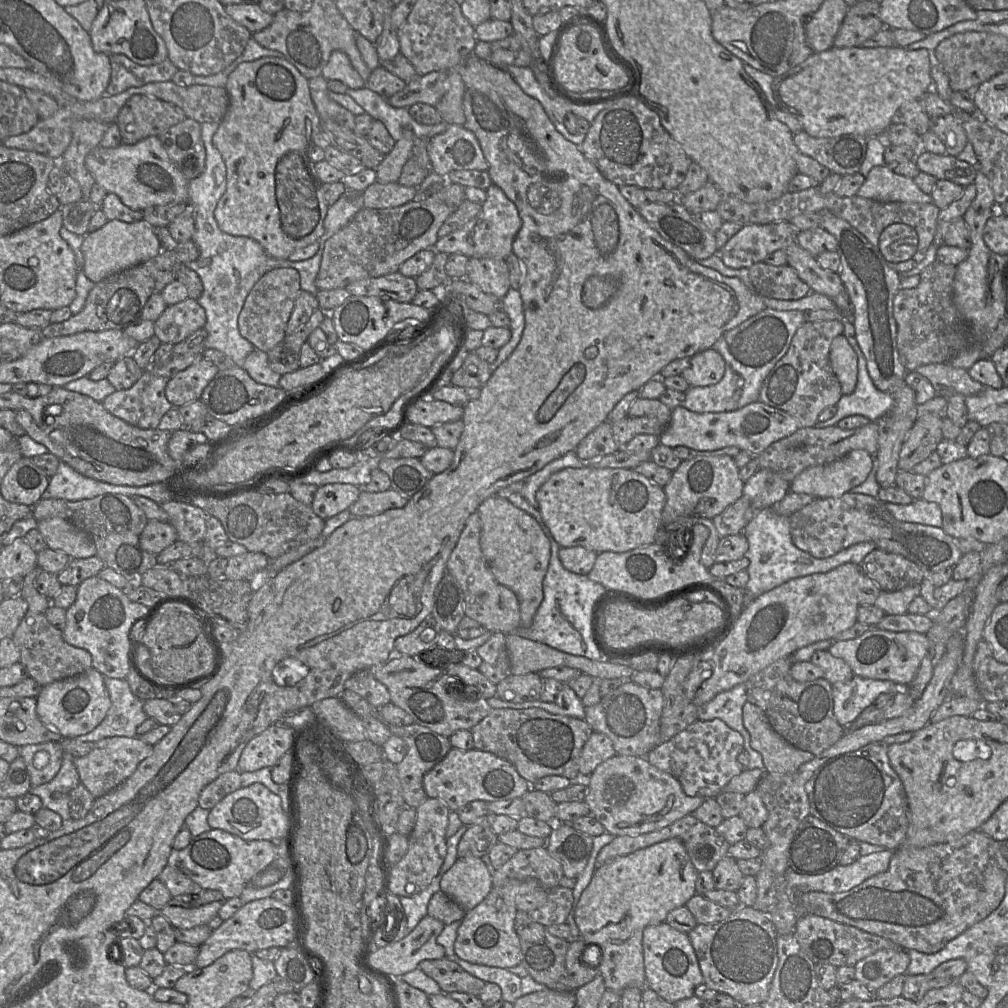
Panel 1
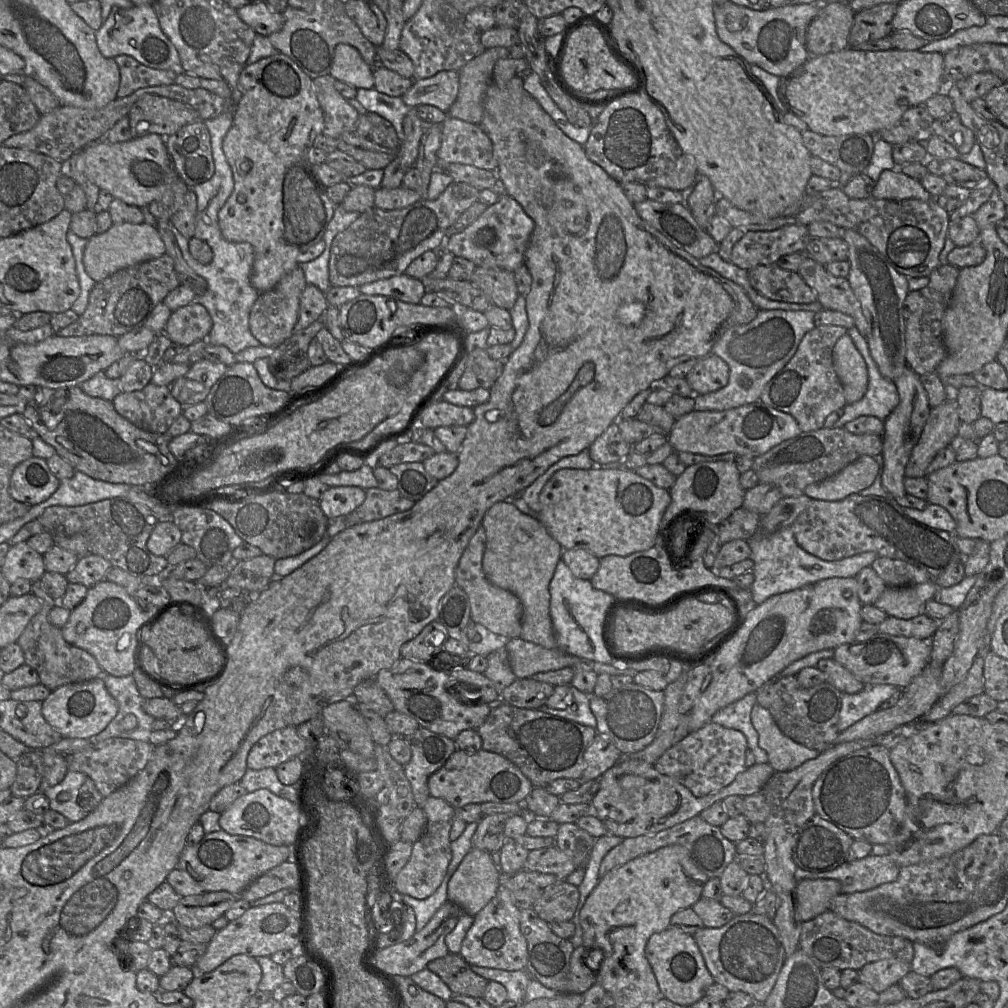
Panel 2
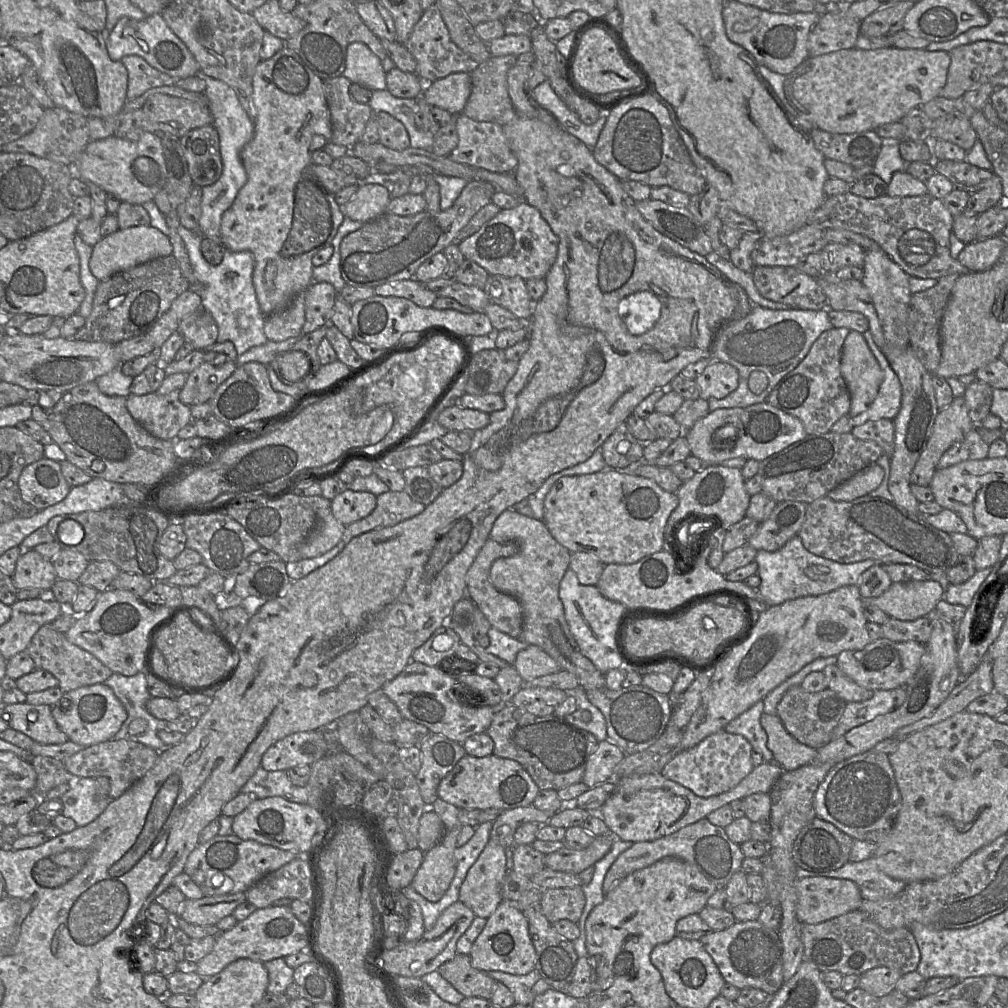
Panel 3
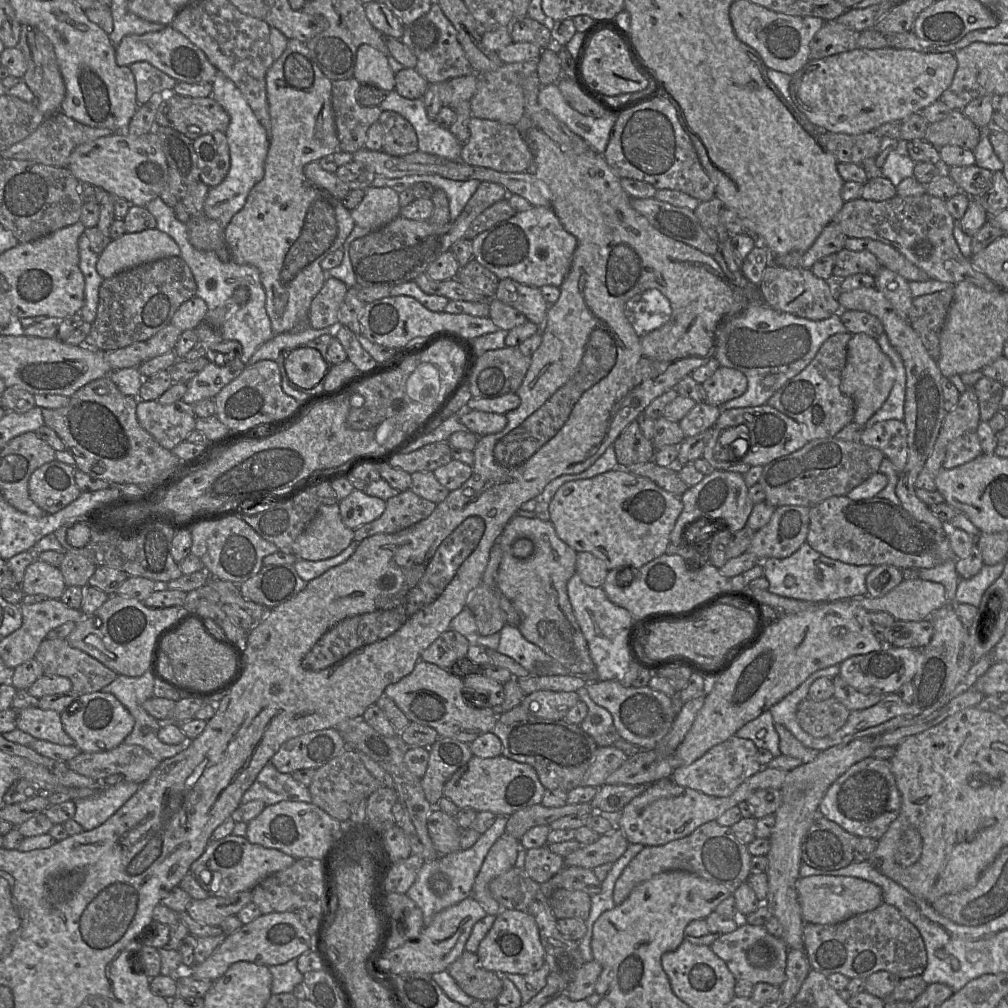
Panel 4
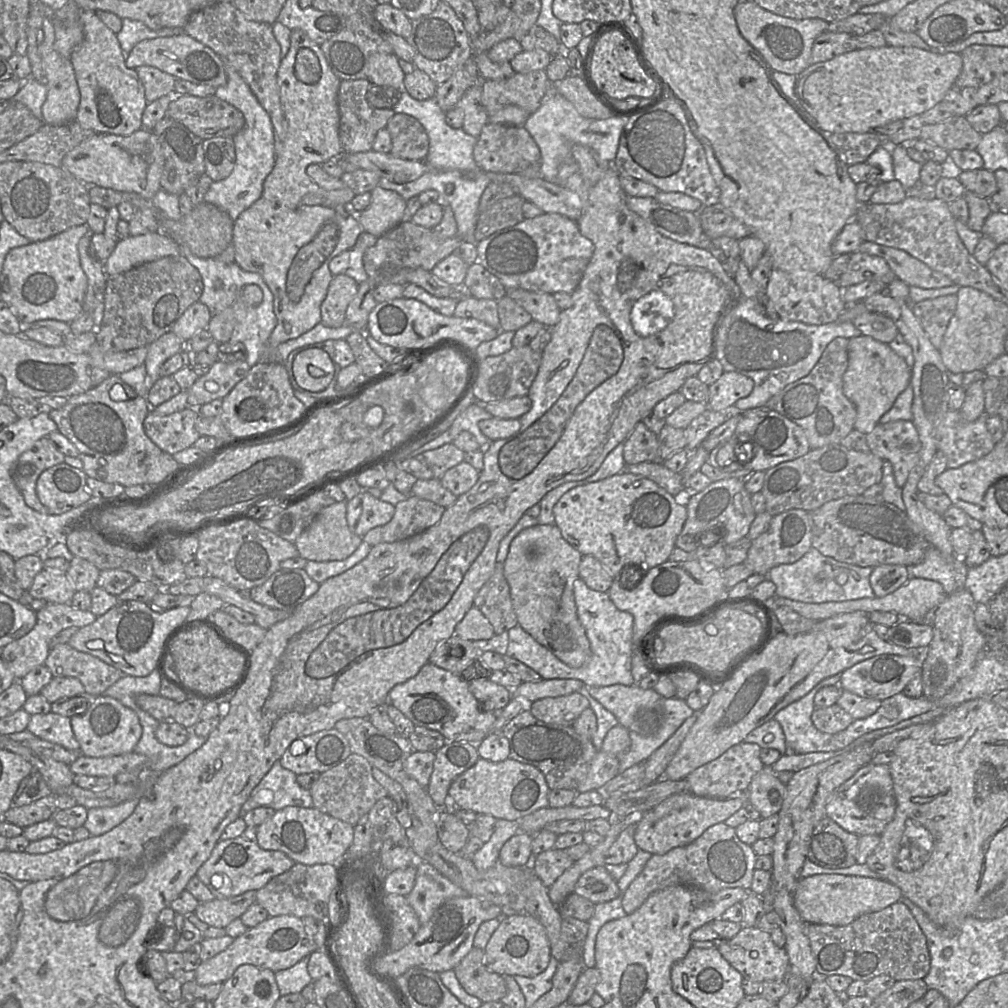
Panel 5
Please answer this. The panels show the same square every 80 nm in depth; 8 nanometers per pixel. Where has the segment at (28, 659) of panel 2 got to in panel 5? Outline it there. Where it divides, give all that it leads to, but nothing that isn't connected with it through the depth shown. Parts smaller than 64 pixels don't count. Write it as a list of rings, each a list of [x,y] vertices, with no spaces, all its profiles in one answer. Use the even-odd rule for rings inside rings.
[[[68,643],[54,645],[45,665],[54,677],[79,680],[86,694],[102,695],[124,675],[117,668],[100,659],[72,648]]]

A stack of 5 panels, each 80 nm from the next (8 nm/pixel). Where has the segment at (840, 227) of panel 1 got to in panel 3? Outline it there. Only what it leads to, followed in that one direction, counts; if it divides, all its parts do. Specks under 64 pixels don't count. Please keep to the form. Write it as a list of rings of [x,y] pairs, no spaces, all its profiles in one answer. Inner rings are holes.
[[[867,250],[863,264],[862,284],[866,287],[877,312],[886,341],[897,347],[909,345],[907,311],[911,298],[910,276],[882,250]]]

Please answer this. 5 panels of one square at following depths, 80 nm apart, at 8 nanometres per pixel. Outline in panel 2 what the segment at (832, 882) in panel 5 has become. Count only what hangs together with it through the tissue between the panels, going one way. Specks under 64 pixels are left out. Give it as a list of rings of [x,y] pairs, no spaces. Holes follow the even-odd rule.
[[[805,879],[796,886],[796,915],[800,922],[809,921],[829,911],[830,901],[841,894],[841,883],[833,879]]]

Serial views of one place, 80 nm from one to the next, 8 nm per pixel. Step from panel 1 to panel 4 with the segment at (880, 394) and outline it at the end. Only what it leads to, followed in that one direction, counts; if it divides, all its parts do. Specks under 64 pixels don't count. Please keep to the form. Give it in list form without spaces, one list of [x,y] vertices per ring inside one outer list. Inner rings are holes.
[[[885,333],[877,337],[876,341],[882,351],[890,357],[896,370],[896,378],[887,400],[884,402],[881,408],[870,417],[865,427],[870,427],[877,422],[882,422],[885,420],[903,420],[904,418],[906,371],[902,358],[896,349],[890,344]]]

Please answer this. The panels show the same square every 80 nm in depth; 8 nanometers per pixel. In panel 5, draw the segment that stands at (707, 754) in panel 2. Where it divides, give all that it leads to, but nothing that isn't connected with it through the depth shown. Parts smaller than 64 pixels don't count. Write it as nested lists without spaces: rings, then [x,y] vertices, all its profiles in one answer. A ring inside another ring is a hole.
[[[741,742],[730,747],[718,758],[698,767],[685,779],[690,792],[701,797],[726,799],[731,794],[747,792],[752,779],[765,766],[760,758],[761,747],[756,743]]]

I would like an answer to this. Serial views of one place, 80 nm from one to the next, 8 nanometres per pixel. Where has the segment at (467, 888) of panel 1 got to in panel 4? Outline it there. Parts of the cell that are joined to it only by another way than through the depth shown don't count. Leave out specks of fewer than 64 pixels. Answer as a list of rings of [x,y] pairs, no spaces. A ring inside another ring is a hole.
[[[506,833],[503,834],[490,848],[475,878],[471,897],[490,916],[496,916],[502,909],[499,903],[492,897],[489,884],[495,877],[516,866],[521,850],[519,839]]]

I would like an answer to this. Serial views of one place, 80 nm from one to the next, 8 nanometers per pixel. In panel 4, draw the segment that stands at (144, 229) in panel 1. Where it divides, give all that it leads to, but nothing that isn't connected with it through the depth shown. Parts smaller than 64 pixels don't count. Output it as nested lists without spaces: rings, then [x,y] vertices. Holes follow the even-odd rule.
[[[157,228],[146,229],[110,240],[98,255],[96,269],[107,279],[143,263],[179,256],[180,248],[168,234]]]

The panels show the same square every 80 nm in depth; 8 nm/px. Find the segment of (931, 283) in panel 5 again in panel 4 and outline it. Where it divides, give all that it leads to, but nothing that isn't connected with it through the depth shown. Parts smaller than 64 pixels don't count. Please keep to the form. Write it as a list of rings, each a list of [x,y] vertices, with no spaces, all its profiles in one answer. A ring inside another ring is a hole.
[[[847,237],[845,248],[852,251],[870,251],[878,258],[883,267],[901,275],[909,282],[924,282],[930,279],[923,270],[907,260],[897,249],[881,241],[870,238]]]

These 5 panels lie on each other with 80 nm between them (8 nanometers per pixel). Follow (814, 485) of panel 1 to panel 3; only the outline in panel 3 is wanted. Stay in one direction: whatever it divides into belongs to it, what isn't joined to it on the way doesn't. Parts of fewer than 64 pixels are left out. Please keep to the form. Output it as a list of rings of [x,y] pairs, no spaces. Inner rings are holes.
[[[874,463],[831,490],[827,497],[834,501],[852,501],[858,497],[869,495],[882,483],[883,479],[883,468]]]

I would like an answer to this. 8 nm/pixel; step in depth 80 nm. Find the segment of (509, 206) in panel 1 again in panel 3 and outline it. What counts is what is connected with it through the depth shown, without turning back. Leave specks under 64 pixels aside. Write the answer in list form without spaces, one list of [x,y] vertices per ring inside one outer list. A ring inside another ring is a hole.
[[[525,201],[501,211],[478,232],[458,244],[467,260],[472,260],[490,275],[544,279],[556,260],[559,239],[539,210]]]

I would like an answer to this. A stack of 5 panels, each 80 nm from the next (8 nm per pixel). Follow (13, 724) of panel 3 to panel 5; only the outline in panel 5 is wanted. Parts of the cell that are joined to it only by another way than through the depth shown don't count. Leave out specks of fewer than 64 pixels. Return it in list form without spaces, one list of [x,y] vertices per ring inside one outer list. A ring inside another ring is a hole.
[[[57,713],[34,714],[27,726],[27,731],[43,740],[58,744],[68,750],[80,751],[80,745],[74,737],[70,718]]]

